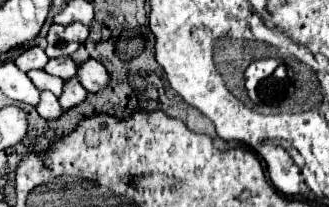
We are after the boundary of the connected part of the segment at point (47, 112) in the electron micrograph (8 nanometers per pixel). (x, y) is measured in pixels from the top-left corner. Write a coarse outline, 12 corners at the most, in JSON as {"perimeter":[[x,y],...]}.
{"perimeter":[[41,92],[37,108],[43,118],[59,118],[63,112],[53,92]]}

